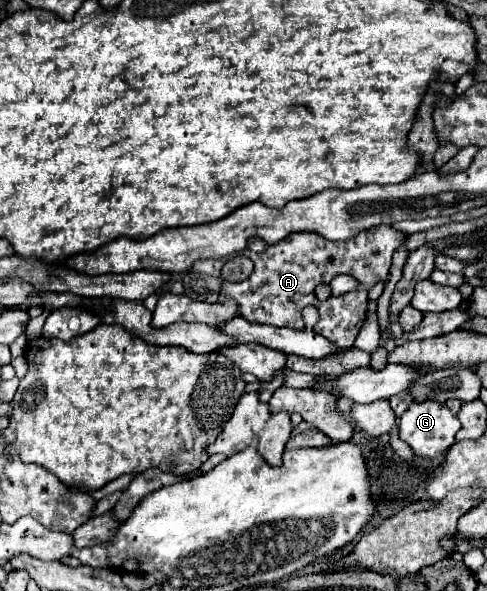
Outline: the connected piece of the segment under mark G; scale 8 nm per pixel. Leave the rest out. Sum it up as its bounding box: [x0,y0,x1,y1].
[400,400,460,458]

